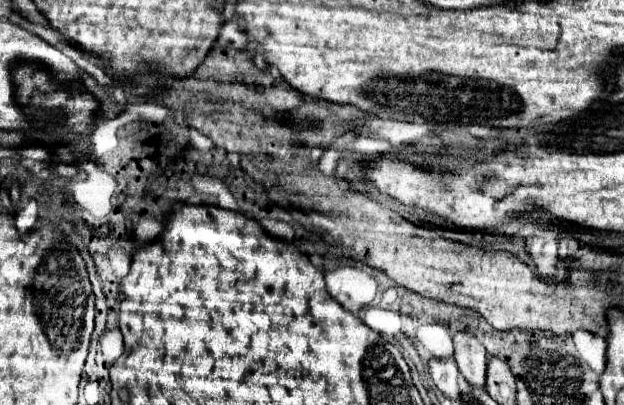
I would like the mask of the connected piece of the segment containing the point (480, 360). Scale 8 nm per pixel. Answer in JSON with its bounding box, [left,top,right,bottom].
[453,332,487,388]

